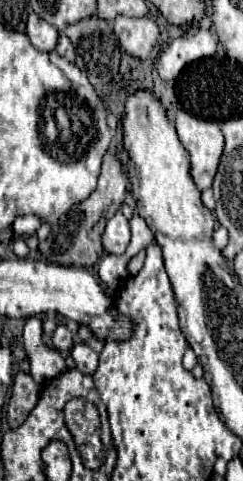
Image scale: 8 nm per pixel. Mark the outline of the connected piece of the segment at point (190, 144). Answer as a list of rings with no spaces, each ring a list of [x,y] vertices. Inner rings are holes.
[[[176,111],[174,125],[184,149],[190,153],[190,175],[196,187],[212,187],[212,179],[224,149],[222,123],[202,121],[188,115],[186,111]]]

